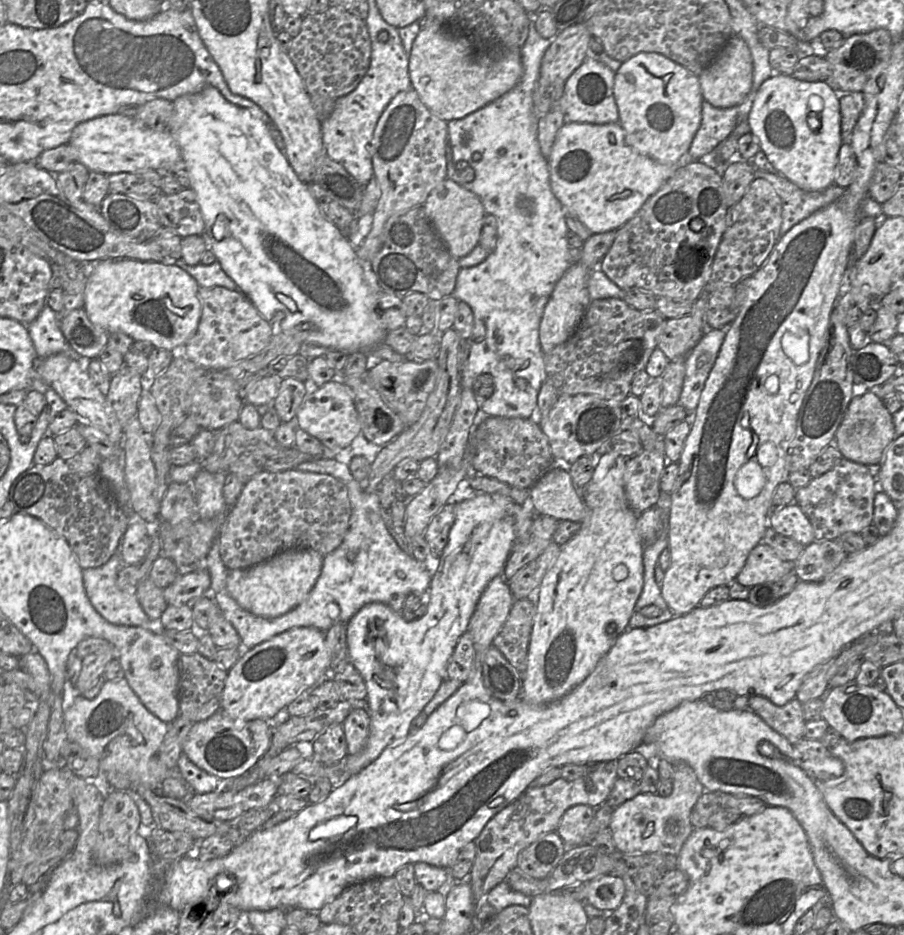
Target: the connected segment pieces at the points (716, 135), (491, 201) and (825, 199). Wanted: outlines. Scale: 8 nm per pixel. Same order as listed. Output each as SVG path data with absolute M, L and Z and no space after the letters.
M751 92L745 100L734 107L717 108L707 101L702 102L701 125L688 151L695 161L705 161L710 153L734 131L738 122L747 119L755 98Z
M530 15L528 37L521 49L523 76L510 91L479 110L461 119L448 121L448 143L452 149L454 164L464 160L475 171L472 182L461 186L475 193L481 200L485 213L495 216L498 225L496 248L480 264L460 268L452 296L467 303L473 312L473 330L467 361L460 366L461 389L473 389L480 374L491 374L494 392L480 404L483 415L506 418L534 419L537 398L546 381L544 354L539 341L539 326L544 308L555 288L570 265L567 260L569 247L566 239L570 231L565 222L565 209L554 195L550 183L548 159L540 150L538 118L534 112L533 90L540 78L543 56L554 38L544 39L535 28L535 16Z
M755 170L755 178L769 181L782 201L781 235L814 212L833 203L844 193L845 188L832 185L821 191L806 191L779 173Z

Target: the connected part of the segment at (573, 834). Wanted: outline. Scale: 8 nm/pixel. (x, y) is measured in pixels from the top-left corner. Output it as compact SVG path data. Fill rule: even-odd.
M578 804L568 808L556 829L566 846L578 846L584 843L585 832L592 821L594 808Z

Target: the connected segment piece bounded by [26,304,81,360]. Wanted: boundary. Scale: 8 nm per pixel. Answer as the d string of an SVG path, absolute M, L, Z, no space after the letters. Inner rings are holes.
M45 304L38 317L26 325L38 357L45 358L56 353L65 353L76 360L81 357L61 331L60 317L66 313L65 309L56 312Z

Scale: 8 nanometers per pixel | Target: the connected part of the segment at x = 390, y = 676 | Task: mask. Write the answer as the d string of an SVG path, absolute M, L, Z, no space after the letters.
M486 493L475 496L470 499L464 499L455 503L455 521L450 529L447 545L444 548L441 556L438 558L437 569L432 577L432 581L429 588L428 609L423 617L414 621L405 621L398 612L394 611L389 606L383 603L375 602L362 607L347 623L348 659L359 671L366 684L366 708L368 709L370 716L370 729L365 747L357 754L347 755L342 764L340 765L340 772L338 778L335 779L335 785L341 782L346 776L352 776L360 772L362 769L364 769L370 763L376 760L384 749L393 745L394 743L403 740L408 734L410 734L411 724L413 720L423 712L425 706L429 703L429 701L433 698L433 696L439 689L442 681L447 679L446 668L451 658L451 655L455 649L455 646L457 645L458 640L468 630L470 619L487 585L494 577L502 574L504 565L508 560L510 553L512 552L514 544L516 543L514 520L512 515L508 513L508 505L513 505L513 502L514 501L512 499L501 494Z

